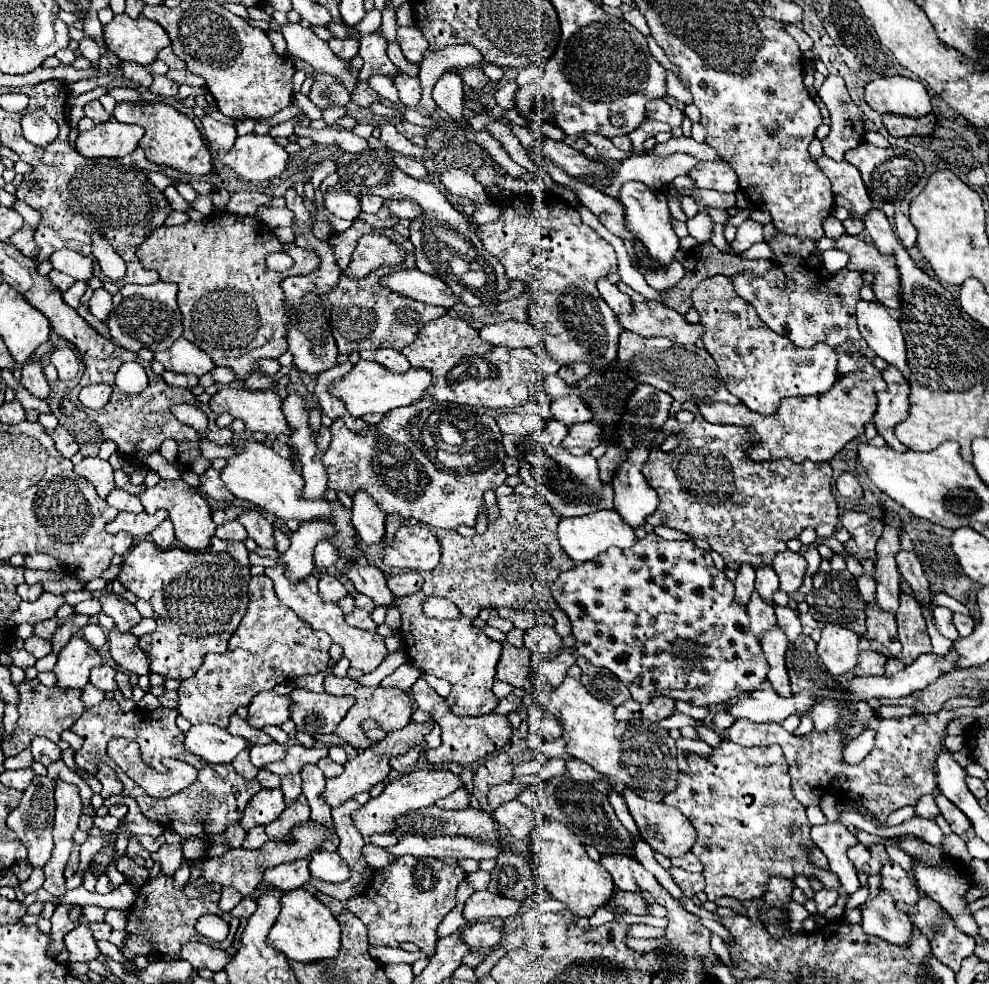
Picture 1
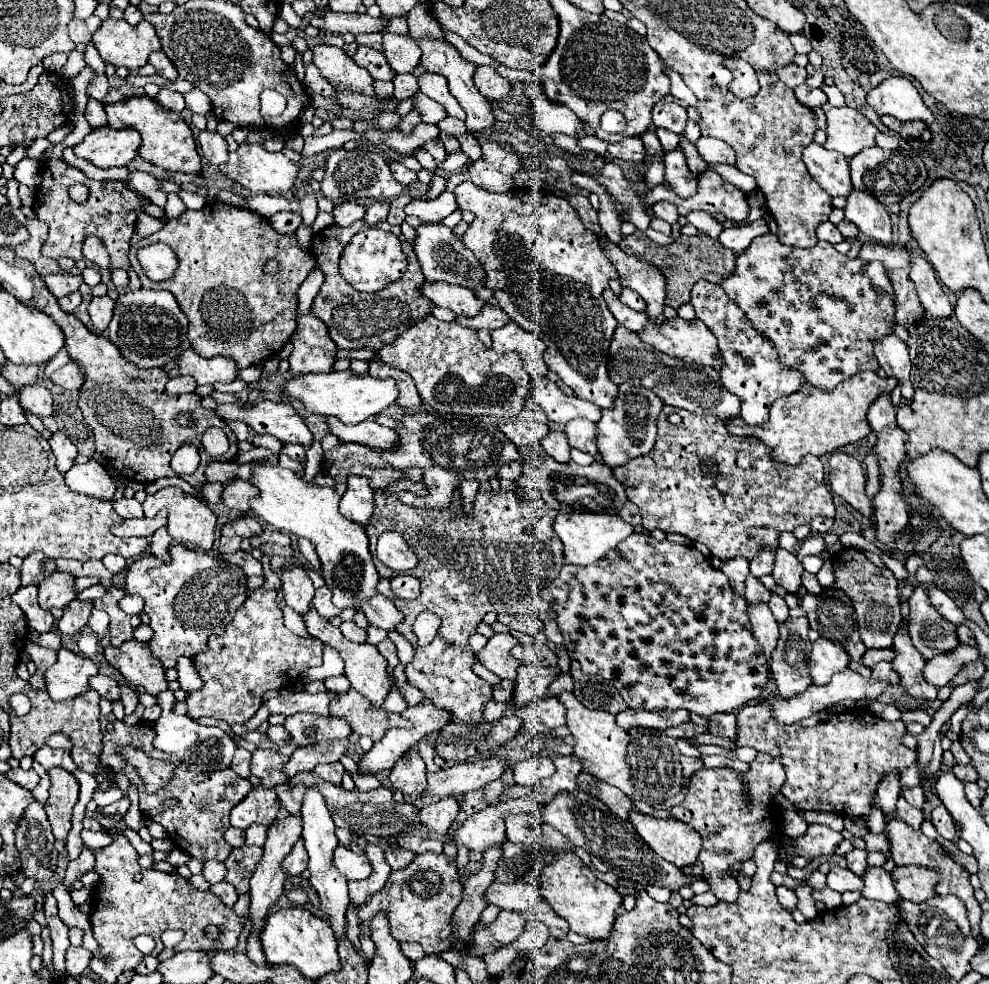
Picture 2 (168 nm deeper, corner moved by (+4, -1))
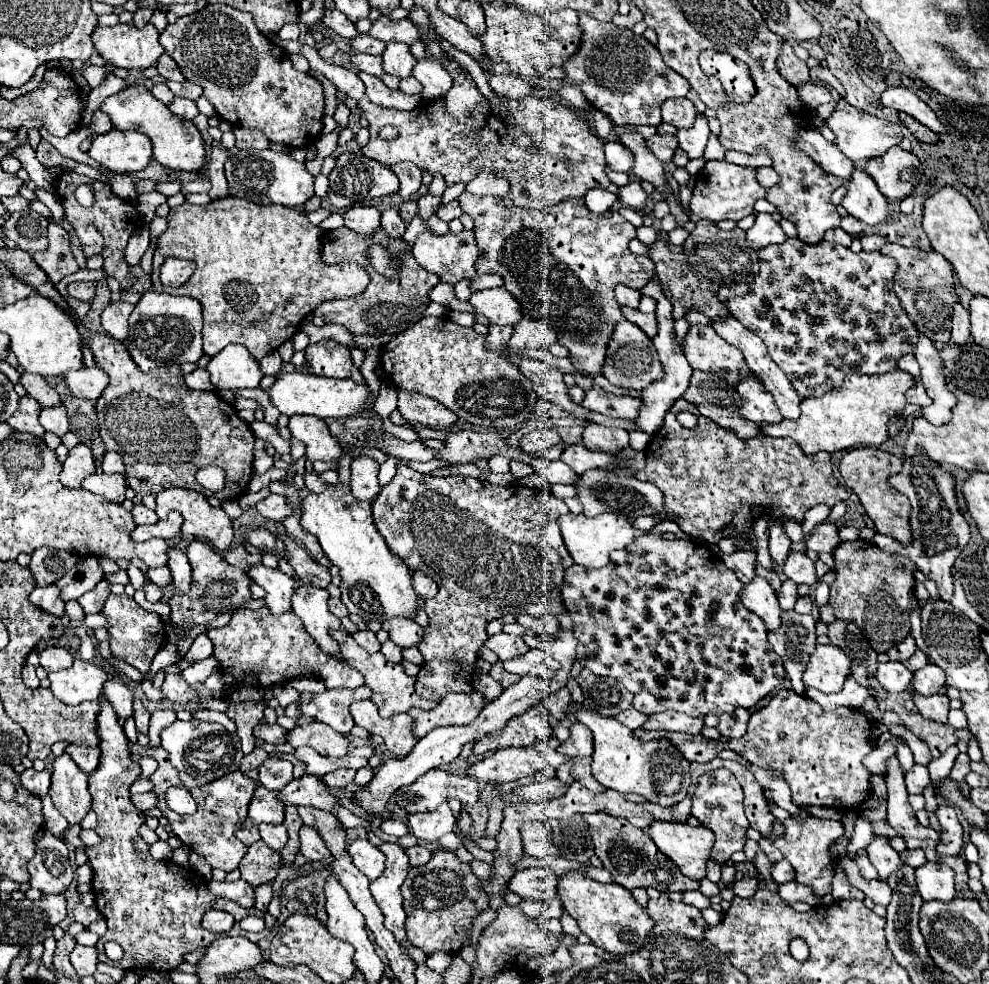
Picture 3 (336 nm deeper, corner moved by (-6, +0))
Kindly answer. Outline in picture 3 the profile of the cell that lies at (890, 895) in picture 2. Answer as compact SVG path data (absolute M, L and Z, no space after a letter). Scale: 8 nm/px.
M881 836L873 838L873 842L867 846L867 854L869 854L873 866L877 868L881 882L887 882L889 876L893 872L897 872L901 868L901 864L903 864L899 854L889 846L889 840L881 838Z

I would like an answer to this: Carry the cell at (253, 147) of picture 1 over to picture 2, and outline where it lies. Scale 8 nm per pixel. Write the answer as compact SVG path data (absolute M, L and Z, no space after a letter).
M241 143L235 153L229 153L227 163L219 167L219 171L239 183L241 187L249 189L251 193L285 193L295 185L299 167L291 163L283 153L269 153L263 149L263 145L253 143Z

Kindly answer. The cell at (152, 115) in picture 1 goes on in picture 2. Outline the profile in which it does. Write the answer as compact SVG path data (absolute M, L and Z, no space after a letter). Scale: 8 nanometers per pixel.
M129 97L119 103L111 103L103 107L107 113L107 125L113 129L135 129L141 133L141 147L139 155L167 171L179 171L179 173L199 173L201 169L201 157L197 153L197 145L191 133L191 127L183 121L179 113L163 111L161 105L155 99L149 97Z

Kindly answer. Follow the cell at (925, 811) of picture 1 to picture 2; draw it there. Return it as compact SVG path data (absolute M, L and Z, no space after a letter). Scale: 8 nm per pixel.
M915 785L915 787L903 787L903 789L901 789L901 795L903 795L911 805L915 805L915 807L919 807L919 809L921 809L923 803L925 803L921 785Z

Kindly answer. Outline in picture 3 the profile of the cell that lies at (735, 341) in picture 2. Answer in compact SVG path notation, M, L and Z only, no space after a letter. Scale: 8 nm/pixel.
M749 374L737 382L737 392L741 396L741 416L757 424L761 422L781 422L783 416L777 410L773 396L765 390L755 374Z

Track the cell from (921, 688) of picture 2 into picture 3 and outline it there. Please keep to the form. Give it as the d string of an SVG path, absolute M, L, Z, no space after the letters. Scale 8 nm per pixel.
M913 694L913 702L921 716L937 720L937 722L947 722L947 712L949 712L949 698L945 694L933 694L933 696L921 696Z

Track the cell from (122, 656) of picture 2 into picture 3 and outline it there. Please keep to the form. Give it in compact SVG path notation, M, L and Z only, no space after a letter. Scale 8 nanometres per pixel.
M165 674L165 682L161 686L161 692L165 698L173 702L189 702L197 698L197 692L179 676L179 674Z

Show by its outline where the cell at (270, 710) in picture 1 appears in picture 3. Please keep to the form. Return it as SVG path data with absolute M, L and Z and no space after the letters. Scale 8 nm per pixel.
M367 686L359 688L333 688L325 690L323 694L315 694L309 702L297 702L303 716L309 716L313 720L329 724L333 730L347 734L355 726L349 706L357 700L371 698L371 690Z

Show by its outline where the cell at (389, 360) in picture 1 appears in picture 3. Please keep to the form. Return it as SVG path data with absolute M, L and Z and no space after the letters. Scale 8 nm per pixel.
M397 388L397 410L407 422L413 424L425 424L425 426L437 426L437 428L447 428L453 422L457 422L457 416L449 412L441 402L419 394L419 392L409 392L403 388Z

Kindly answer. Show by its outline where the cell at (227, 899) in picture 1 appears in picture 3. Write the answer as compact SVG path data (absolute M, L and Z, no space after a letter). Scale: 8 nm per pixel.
M241 878L235 880L235 882L215 882L215 880L211 880L209 882L209 890L217 898L235 900L243 908L251 908L253 906L253 888Z

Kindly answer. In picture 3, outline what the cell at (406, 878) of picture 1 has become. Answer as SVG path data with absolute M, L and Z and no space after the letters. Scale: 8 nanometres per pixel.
M443 848L435 850L427 864L411 868L401 886L403 908L407 912L407 940L425 954L433 954L437 950L457 954L463 942L471 938L473 920L489 908L489 898L481 894L481 886L477 886L477 882L479 880L473 876L469 864L461 862L455 852Z

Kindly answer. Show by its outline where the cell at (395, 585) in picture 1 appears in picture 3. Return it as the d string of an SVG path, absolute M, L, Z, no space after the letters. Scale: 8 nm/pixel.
M415 572L413 574L413 590L417 592L419 598L427 600L437 594L437 584L429 576L425 576L423 572Z

